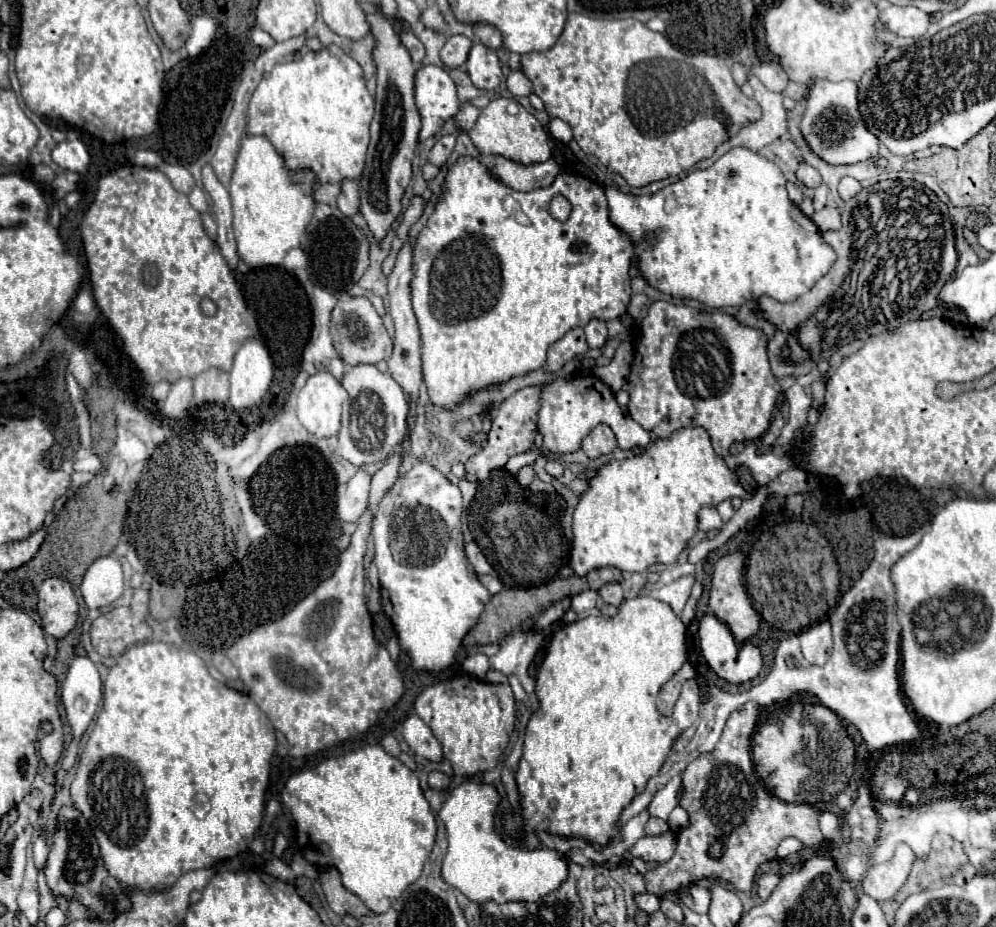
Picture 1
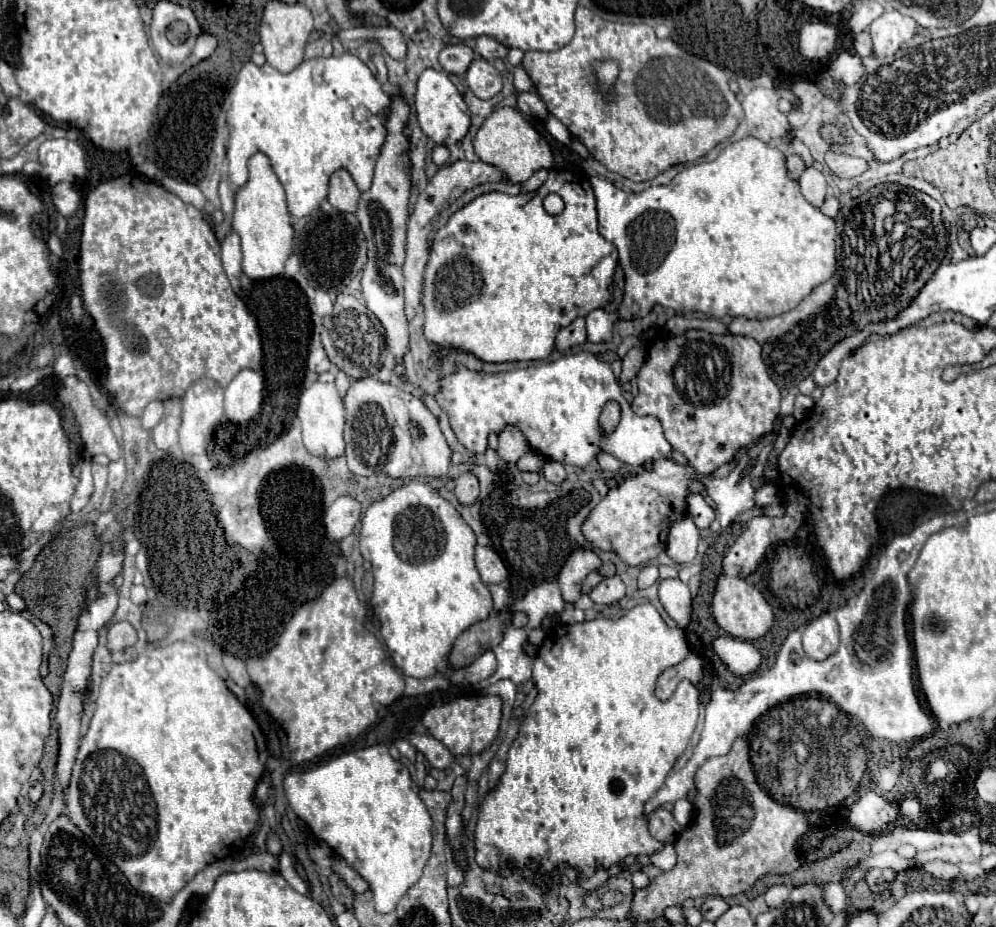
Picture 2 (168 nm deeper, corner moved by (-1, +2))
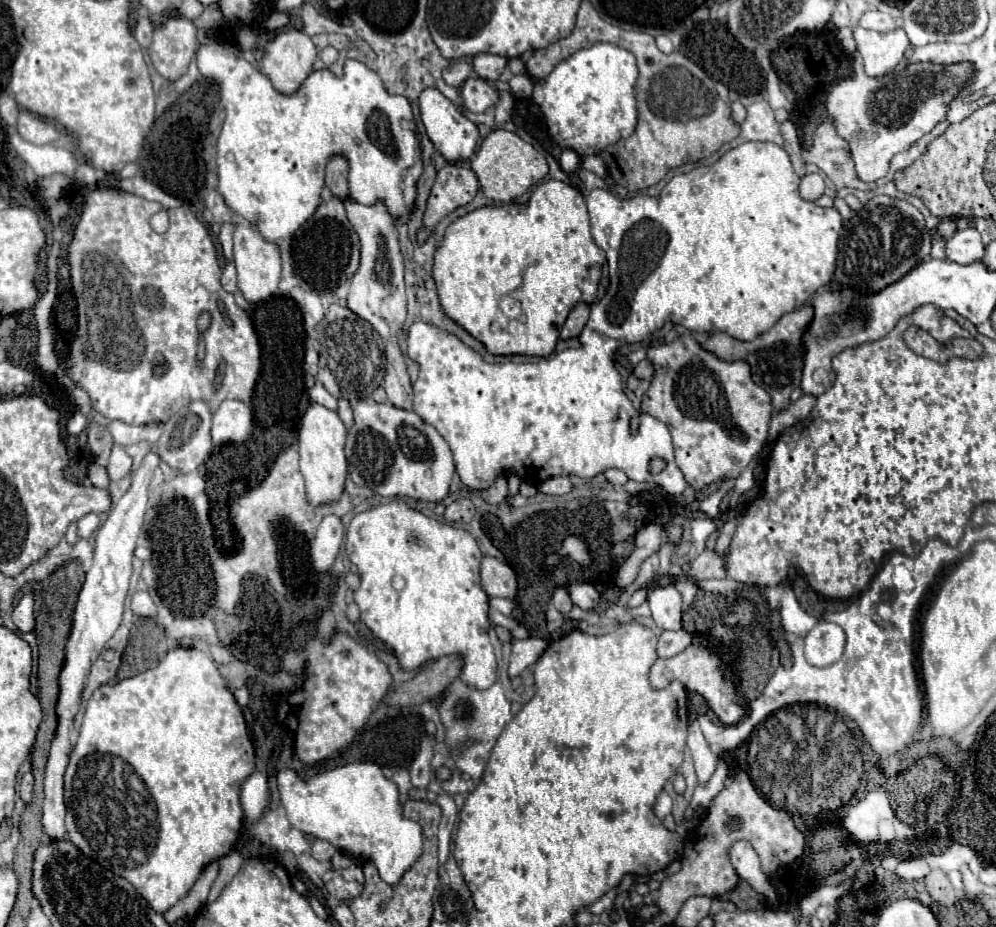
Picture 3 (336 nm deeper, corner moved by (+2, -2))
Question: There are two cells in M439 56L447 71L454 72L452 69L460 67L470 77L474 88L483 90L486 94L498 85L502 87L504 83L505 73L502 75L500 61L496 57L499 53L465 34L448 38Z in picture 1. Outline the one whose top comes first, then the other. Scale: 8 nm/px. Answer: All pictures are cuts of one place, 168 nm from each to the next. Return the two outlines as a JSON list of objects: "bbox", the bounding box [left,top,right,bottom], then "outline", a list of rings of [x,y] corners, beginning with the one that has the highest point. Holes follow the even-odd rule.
[{"bbox":[439,34,474,72],"outline":[[[465,34],[454,35],[448,38],[448,41],[442,46],[442,50],[439,53],[440,60],[444,63],[447,71],[454,72],[452,69],[456,69],[456,67],[460,67],[460,70],[464,69],[473,42],[474,39],[465,36]]]},{"bbox":[463,40,505,94],"outline":[[[474,40],[463,69],[470,77],[474,88],[483,90],[486,94],[498,85],[502,87],[504,83],[505,73],[502,75],[500,61],[496,56],[499,56],[498,52]]]}]

